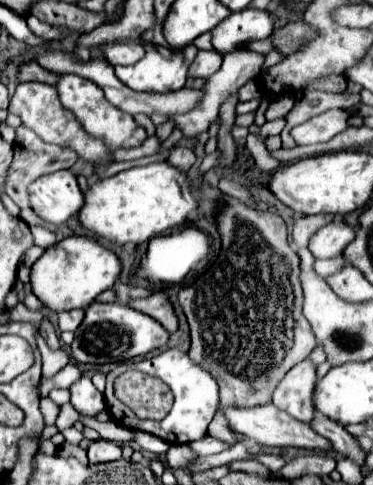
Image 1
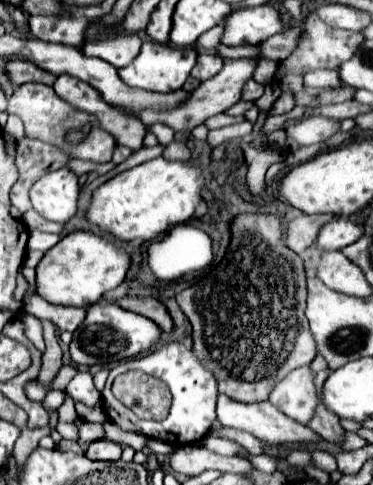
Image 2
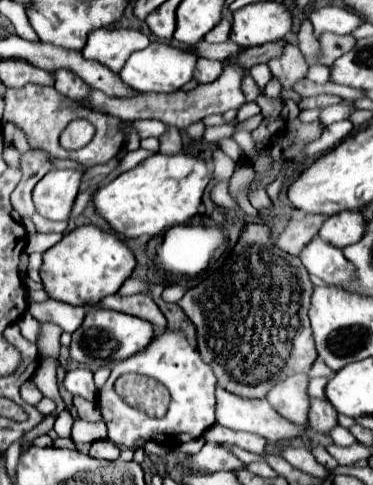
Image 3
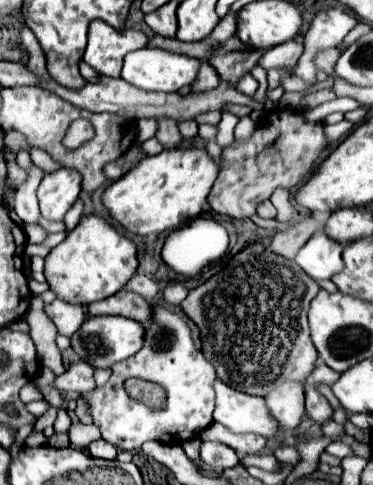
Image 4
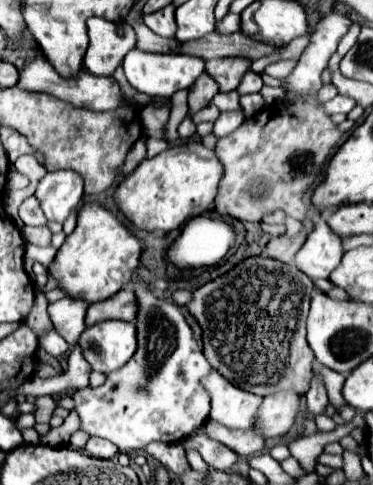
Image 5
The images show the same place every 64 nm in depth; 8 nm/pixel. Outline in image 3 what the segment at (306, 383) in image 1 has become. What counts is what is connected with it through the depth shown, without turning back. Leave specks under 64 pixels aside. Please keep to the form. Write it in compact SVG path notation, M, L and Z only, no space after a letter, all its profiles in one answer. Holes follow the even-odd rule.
M294 374L284 382L276 384L268 394L266 400L274 406L274 410L292 424L306 424L308 422L308 378L306 374Z

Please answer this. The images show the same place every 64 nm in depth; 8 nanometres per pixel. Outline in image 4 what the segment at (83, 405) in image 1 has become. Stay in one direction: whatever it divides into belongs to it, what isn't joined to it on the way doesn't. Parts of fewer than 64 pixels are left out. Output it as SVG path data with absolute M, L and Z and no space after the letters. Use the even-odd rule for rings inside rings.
M78 360L62 376L58 376L54 380L54 386L64 392L78 392L78 394L88 392L94 388L92 372L94 372L94 368L90 364L86 364L84 360Z

